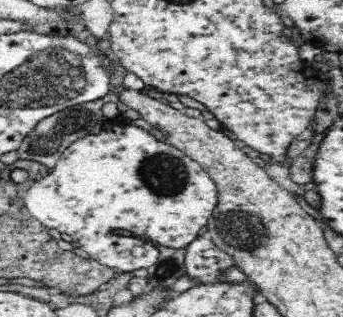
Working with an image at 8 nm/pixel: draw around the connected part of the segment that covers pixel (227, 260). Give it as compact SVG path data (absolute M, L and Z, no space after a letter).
M208 236L198 237L185 251L186 275L193 280L193 285L233 283L239 271L227 253L218 249Z

